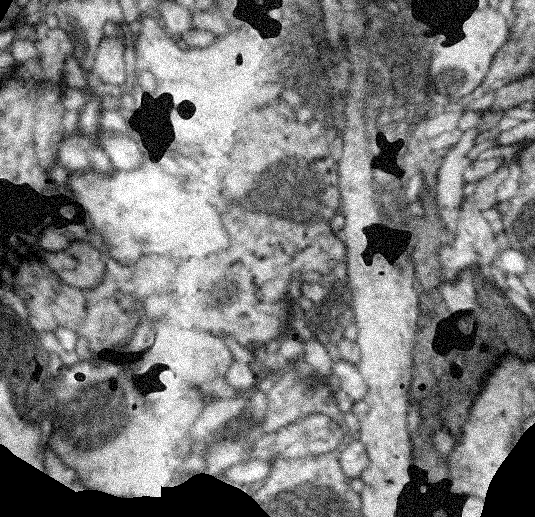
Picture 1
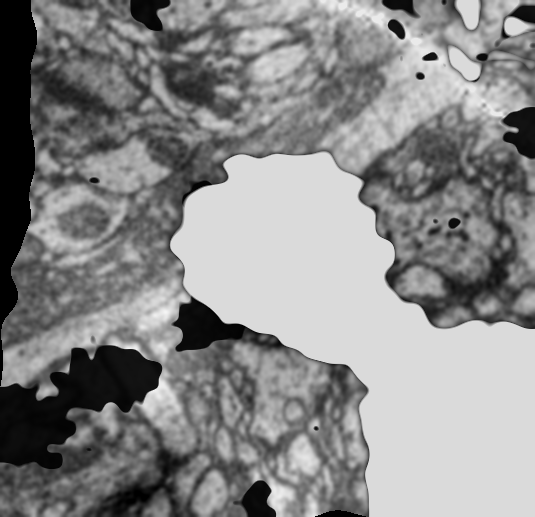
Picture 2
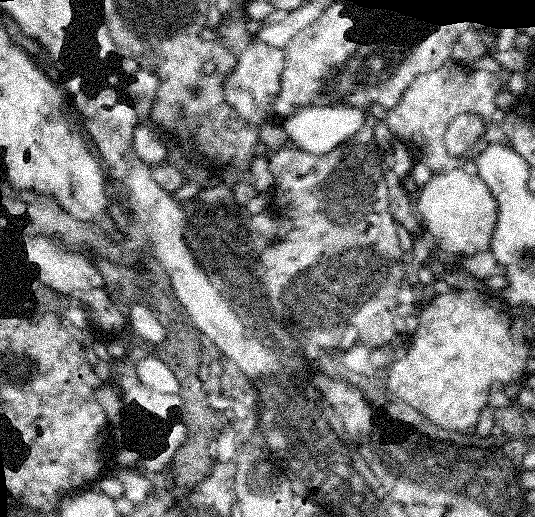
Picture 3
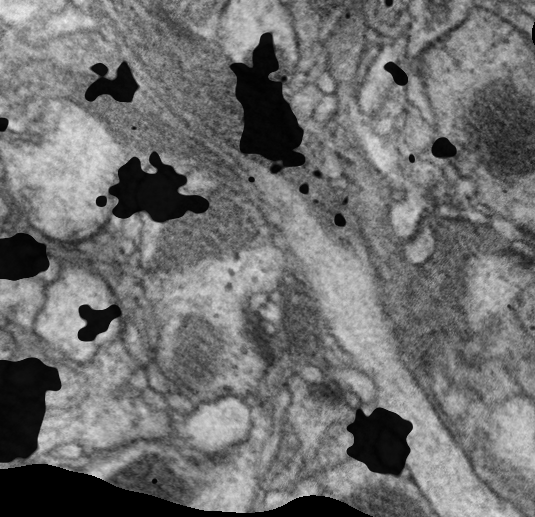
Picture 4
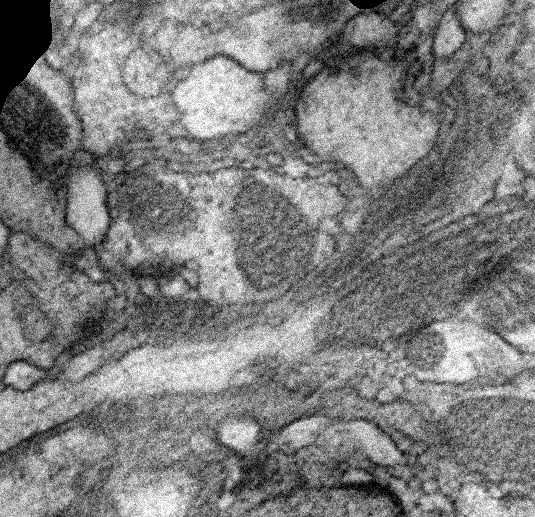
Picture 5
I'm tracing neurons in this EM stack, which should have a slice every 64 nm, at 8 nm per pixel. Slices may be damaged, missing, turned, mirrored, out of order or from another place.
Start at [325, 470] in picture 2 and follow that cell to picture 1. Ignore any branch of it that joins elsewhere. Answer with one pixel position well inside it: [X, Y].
[73, 76]

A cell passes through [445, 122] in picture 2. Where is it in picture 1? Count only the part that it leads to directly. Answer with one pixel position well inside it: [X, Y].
[349, 352]

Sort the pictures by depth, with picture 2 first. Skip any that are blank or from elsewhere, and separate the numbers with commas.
2, 1, 4, 5, 3

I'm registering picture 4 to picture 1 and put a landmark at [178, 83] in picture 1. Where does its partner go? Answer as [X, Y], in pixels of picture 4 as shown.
[55, 175]

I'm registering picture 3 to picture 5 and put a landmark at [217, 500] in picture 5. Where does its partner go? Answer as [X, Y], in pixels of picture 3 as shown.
[75, 306]

